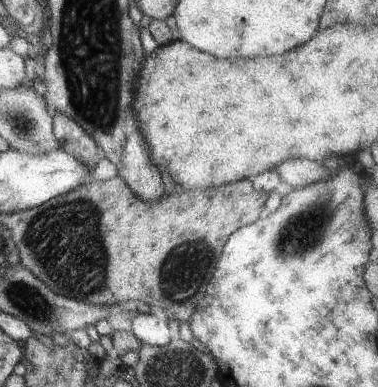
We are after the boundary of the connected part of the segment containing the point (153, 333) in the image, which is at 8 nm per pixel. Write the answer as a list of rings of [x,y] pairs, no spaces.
[[[135,314],[131,320],[132,332],[135,337],[144,344],[150,346],[166,346],[173,338],[174,334],[169,329],[168,323],[164,319],[159,319],[153,314]]]

